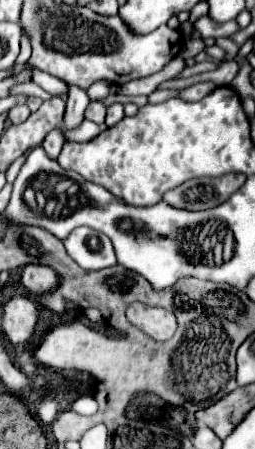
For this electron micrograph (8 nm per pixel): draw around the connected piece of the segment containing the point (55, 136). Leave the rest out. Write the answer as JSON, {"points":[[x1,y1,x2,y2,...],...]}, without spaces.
{"points":[[53,129,53,131,49,131,49,133,47,133,47,137,43,139,41,147,47,151,47,155,49,155,51,159,57,159,57,155,59,155,59,151,61,151,63,143,65,143,63,129]]}

